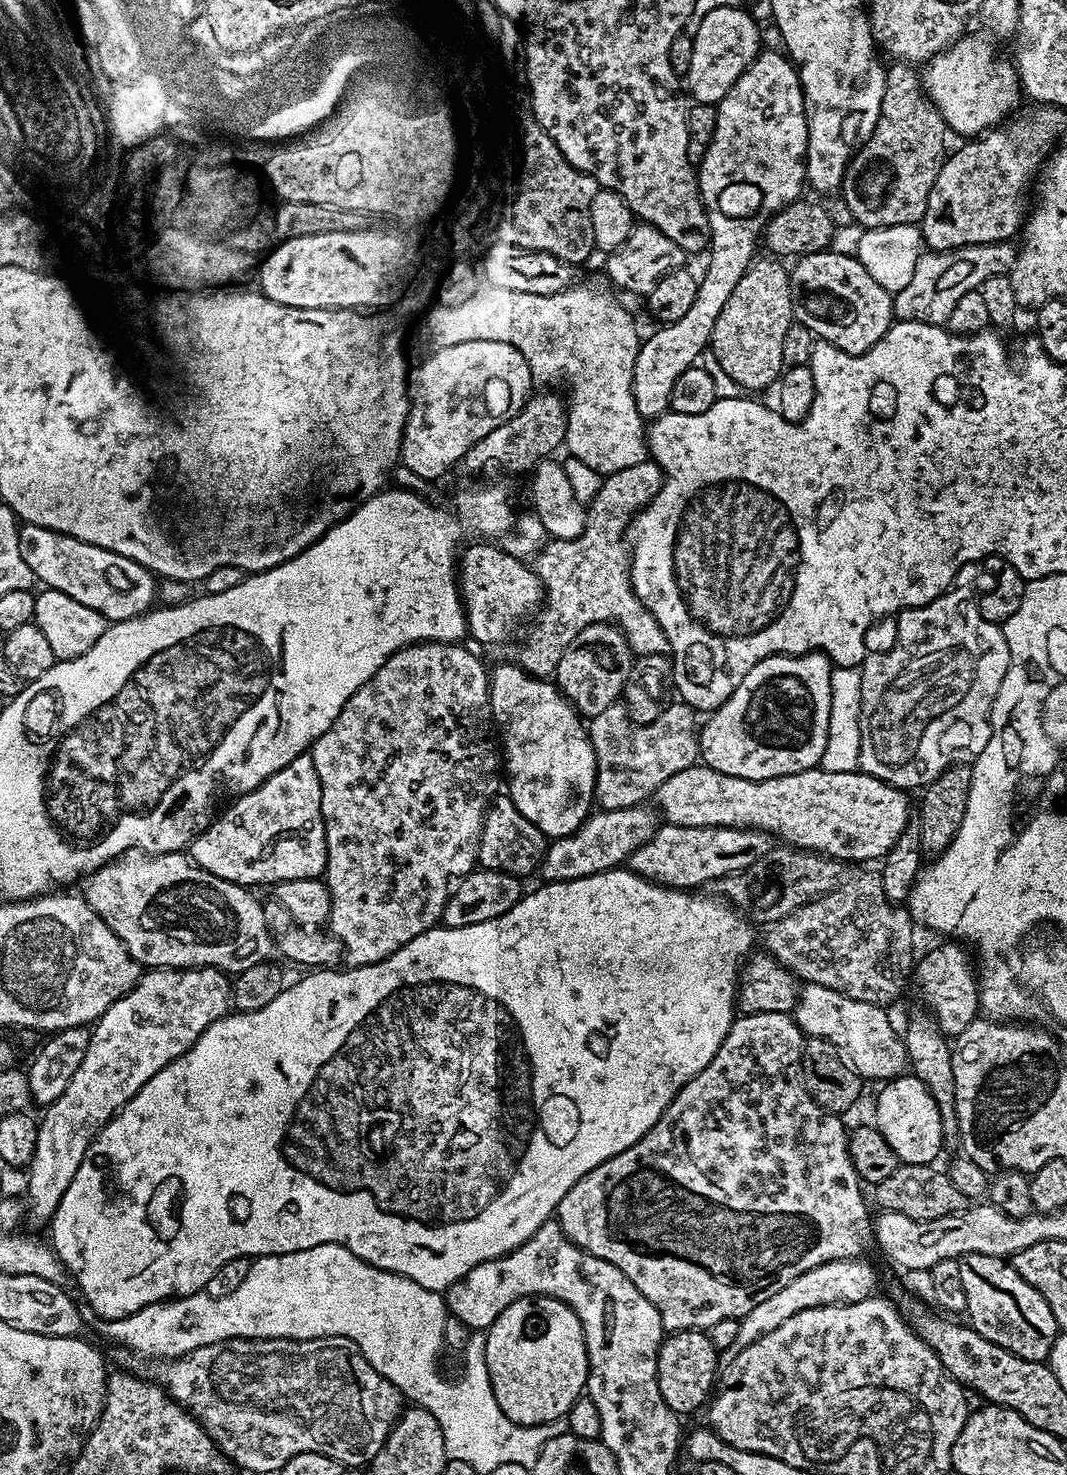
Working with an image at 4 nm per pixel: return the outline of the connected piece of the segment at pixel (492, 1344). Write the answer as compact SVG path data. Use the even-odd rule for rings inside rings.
M527 1296L510 1306L506 1306L506 1310L502 1310L502 1314L498 1314L496 1321L486 1330L486 1335L484 1336L484 1357L486 1358L486 1370L488 1371L490 1386L492 1387L492 1399L498 1402L502 1414L506 1414L506 1418L510 1418L510 1422L515 1424L533 1428L539 1424L549 1424L555 1420L565 1419L570 1406L574 1406L574 1402L579 1396L585 1395L588 1383L588 1351L586 1350L586 1338L582 1334L582 1322L578 1322L574 1310L570 1310L563 1302L555 1300L553 1296Z

